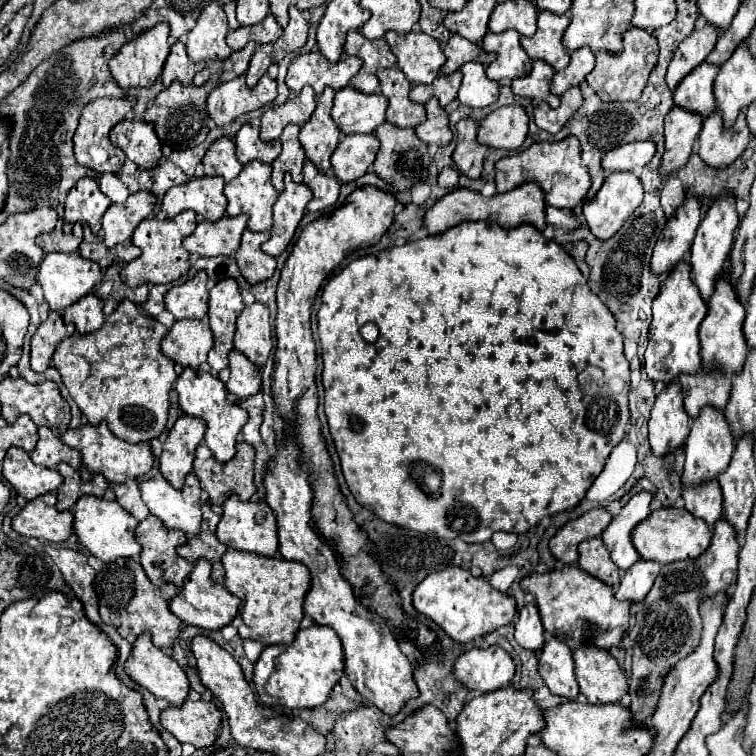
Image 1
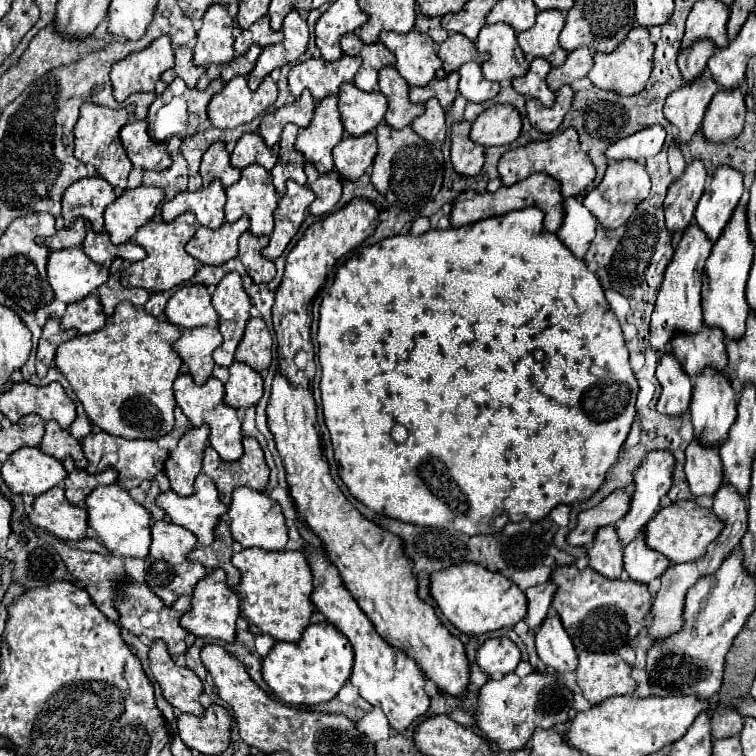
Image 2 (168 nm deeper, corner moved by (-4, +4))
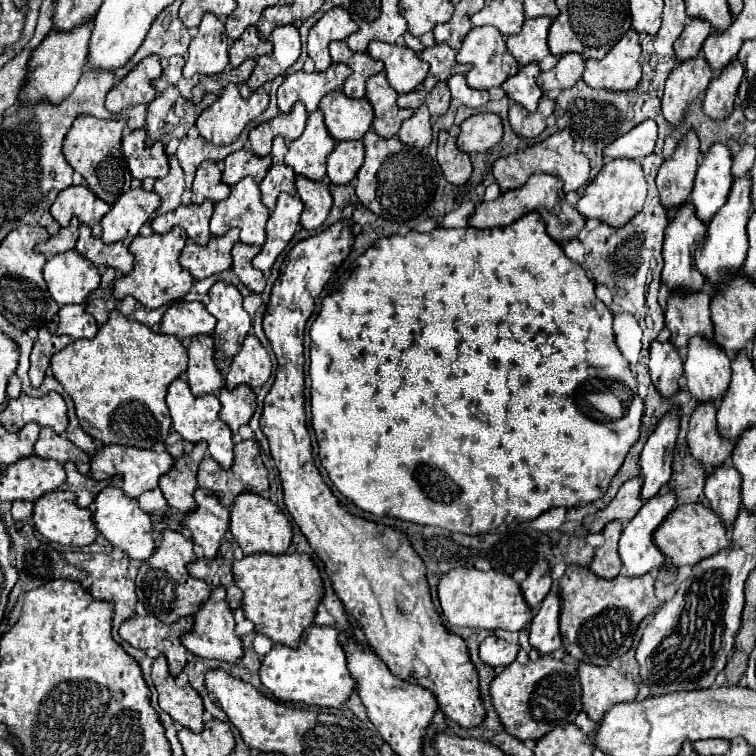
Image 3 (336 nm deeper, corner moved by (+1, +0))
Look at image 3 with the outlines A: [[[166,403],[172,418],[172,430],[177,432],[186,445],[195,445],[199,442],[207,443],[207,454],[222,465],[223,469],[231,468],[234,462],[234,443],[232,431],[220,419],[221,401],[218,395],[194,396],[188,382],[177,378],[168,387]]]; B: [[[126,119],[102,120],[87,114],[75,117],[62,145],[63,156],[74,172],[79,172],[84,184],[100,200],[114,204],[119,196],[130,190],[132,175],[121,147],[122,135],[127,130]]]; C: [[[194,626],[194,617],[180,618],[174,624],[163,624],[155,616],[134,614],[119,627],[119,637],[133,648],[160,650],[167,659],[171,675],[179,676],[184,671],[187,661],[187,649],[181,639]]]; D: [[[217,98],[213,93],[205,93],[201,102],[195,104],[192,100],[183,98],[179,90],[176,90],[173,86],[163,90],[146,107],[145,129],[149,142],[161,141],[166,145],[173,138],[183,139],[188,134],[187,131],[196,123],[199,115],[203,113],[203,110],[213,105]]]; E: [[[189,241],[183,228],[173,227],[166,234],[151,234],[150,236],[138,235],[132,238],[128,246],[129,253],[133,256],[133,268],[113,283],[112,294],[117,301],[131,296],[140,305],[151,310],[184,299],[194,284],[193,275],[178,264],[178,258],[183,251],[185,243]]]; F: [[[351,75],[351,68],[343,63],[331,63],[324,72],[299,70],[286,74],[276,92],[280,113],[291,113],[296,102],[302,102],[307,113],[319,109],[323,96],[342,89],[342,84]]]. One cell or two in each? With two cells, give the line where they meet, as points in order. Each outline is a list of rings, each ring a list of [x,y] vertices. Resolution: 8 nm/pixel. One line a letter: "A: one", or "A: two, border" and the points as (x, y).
A: one
B: one
C: one
D: one
E: one
F: one

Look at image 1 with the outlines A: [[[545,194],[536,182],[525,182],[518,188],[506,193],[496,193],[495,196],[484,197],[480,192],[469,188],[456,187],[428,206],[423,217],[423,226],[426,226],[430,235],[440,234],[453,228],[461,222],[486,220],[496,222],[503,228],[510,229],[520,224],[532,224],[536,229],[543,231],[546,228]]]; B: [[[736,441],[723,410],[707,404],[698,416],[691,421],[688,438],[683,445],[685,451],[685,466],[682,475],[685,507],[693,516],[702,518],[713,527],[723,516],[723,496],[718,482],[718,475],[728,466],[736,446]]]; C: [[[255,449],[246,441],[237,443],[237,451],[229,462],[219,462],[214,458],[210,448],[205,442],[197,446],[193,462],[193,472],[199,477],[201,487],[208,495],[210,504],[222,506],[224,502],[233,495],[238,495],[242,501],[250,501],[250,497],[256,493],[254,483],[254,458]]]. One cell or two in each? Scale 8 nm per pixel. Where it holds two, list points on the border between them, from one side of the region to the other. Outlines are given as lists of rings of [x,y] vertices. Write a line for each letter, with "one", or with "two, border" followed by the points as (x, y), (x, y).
A: one
B: two, border (716, 479), (709, 479), (696, 485), (683, 485)
C: one

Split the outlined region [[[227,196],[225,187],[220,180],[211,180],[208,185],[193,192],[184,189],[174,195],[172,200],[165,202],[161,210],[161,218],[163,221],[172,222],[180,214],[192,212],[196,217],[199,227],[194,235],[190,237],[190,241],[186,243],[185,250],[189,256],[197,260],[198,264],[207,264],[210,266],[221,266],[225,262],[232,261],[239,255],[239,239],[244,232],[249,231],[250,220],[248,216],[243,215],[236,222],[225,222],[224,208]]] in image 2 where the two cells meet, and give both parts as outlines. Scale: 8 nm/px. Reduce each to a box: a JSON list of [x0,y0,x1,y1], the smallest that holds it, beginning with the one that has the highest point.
[[161,180,227,229],[185,215,250,266]]

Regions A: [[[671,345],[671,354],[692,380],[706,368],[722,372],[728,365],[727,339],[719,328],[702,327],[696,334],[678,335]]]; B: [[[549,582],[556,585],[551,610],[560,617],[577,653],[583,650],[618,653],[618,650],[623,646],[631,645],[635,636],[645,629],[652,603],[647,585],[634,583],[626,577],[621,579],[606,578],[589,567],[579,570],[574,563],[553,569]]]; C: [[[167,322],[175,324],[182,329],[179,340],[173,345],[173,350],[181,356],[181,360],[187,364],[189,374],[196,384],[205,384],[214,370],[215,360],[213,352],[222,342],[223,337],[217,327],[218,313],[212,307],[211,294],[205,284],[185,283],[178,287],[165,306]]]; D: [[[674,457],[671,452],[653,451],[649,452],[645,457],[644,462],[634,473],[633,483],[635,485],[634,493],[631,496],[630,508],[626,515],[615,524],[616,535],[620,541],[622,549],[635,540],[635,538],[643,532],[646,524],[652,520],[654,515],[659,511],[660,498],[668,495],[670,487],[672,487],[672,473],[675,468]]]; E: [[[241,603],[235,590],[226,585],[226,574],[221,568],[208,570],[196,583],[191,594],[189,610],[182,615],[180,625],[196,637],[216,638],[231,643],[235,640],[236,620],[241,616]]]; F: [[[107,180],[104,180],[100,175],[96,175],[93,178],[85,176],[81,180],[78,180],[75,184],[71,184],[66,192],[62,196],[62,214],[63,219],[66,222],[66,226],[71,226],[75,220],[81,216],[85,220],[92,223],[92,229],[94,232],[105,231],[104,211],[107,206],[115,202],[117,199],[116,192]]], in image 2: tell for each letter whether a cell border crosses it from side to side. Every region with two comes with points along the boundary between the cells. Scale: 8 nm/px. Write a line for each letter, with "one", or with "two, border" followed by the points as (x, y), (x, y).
A: one
B: one
C: two, border (216, 326), (198, 325), (186, 327), (182, 330)
D: one
E: one
F: one

